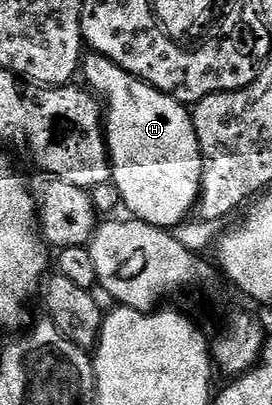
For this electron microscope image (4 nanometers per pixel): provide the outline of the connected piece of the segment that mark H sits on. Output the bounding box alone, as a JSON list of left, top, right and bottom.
[81,54,203,229]

